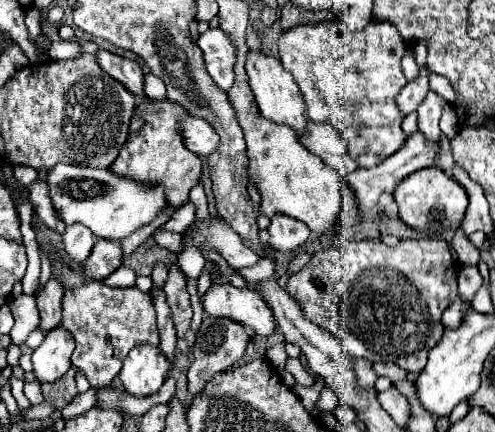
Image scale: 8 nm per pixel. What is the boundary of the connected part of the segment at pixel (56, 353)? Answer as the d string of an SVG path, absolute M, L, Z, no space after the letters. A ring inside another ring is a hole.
M54 327L44 335L42 345L32 353L36 381L58 381L70 367L70 355L74 351L74 339L64 327Z

